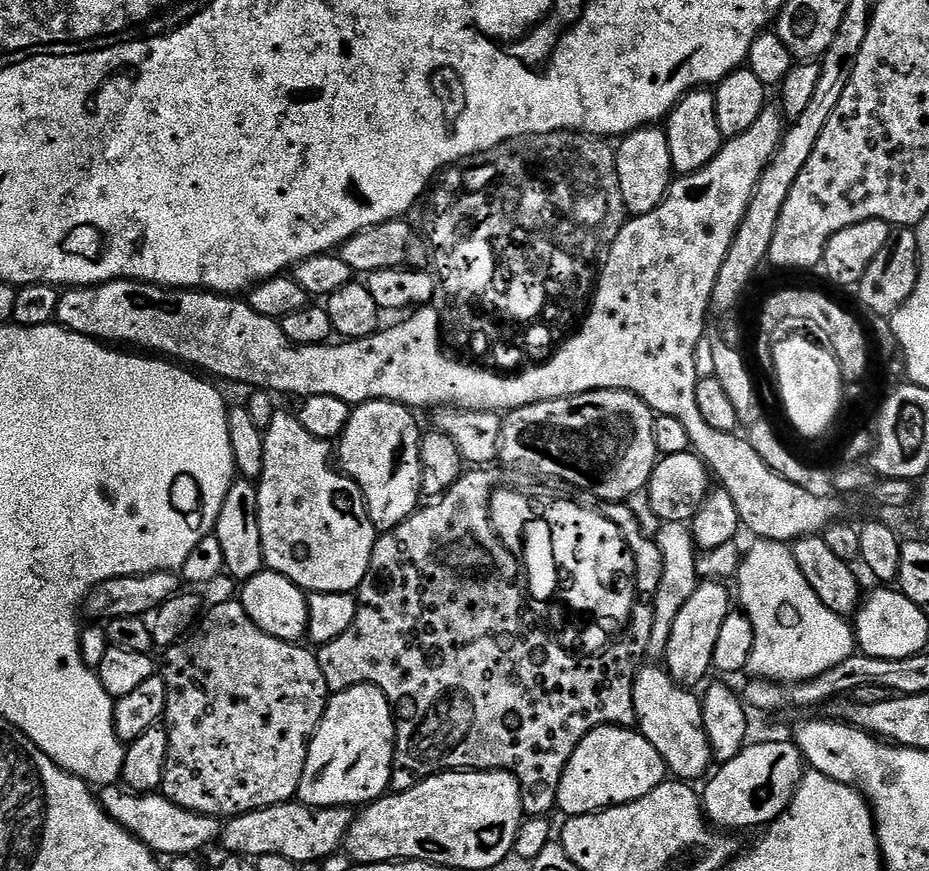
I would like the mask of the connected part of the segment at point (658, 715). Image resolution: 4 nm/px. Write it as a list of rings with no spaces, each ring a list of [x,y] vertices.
[[[649,666],[641,667],[640,671],[636,674],[636,681],[634,682],[634,706],[636,707],[636,724],[638,725],[638,731],[648,739],[650,746],[654,746],[654,750],[658,750],[658,754],[662,754],[664,765],[668,767],[669,773],[671,773],[675,779],[681,782],[696,782],[696,779],[698,779],[699,776],[701,776],[701,778],[707,777],[710,769],[713,767],[714,761],[712,758],[712,747],[706,738],[706,730],[704,729],[704,723],[702,722],[702,706],[700,705],[700,700],[697,699],[697,697],[692,697],[693,693],[691,691],[684,689],[681,684],[676,683],[663,667],[648,667]]]

